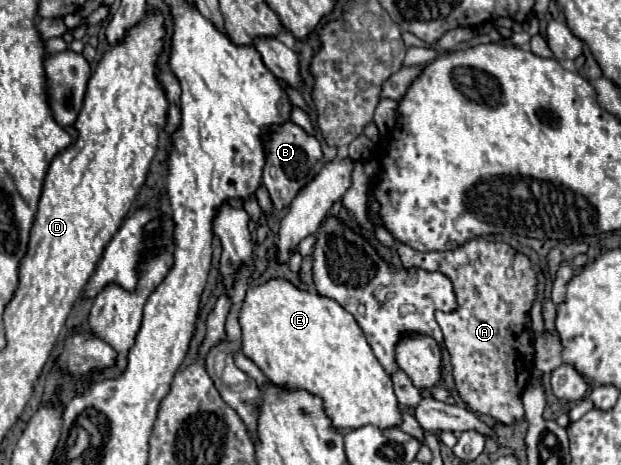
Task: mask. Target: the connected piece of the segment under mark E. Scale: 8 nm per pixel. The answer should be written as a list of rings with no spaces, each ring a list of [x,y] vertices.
[[[271,278],[265,284],[247,290],[239,310],[239,326],[243,354],[251,358],[271,382],[287,388],[307,388],[307,392],[323,396],[323,406],[327,408],[327,416],[331,416],[335,428],[353,430],[367,424],[377,428],[399,426],[401,408],[397,404],[389,374],[383,370],[379,360],[375,360],[375,354],[371,352],[359,324],[355,324],[355,318],[335,300],[317,292],[301,290],[289,280]]]

